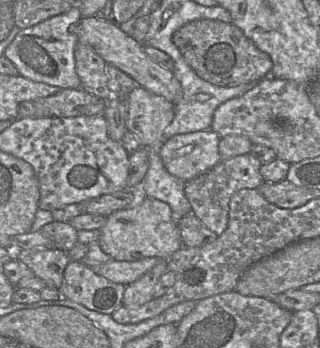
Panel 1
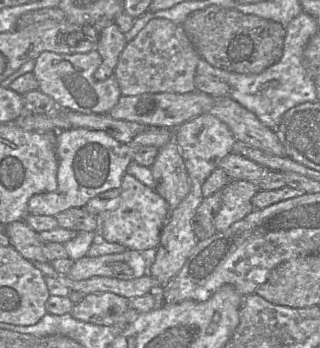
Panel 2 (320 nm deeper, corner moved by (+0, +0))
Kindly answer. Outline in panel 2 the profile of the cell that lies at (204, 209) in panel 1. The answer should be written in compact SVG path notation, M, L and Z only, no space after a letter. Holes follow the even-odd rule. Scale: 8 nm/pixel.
M230 180L222 189L222 204L215 217L217 232L228 229L254 210L252 198L258 186L246 180Z

